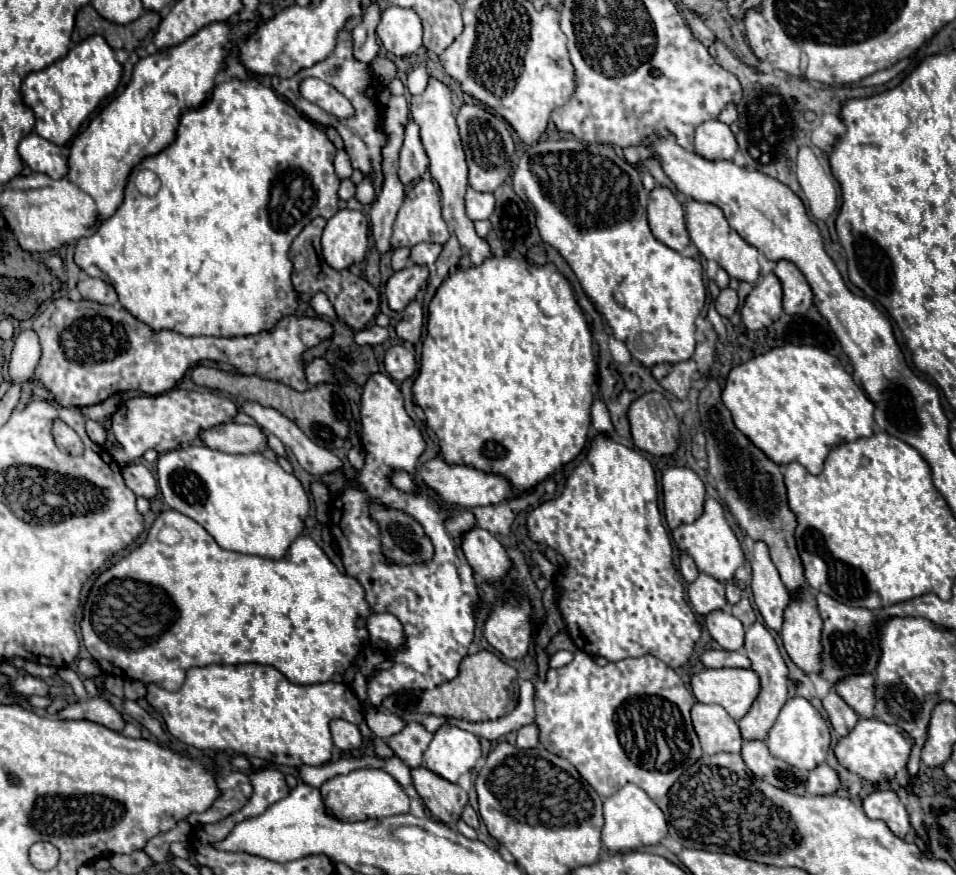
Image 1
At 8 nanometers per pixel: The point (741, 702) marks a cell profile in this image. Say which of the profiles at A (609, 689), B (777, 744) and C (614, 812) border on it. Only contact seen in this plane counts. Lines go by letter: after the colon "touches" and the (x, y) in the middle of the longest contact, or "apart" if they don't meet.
A: touches (693, 694)
B: apart
C: apart

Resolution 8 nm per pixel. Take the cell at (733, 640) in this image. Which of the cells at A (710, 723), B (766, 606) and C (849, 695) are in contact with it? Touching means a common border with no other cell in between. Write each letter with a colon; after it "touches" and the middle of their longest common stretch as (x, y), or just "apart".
A: apart
B: apart
C: apart

